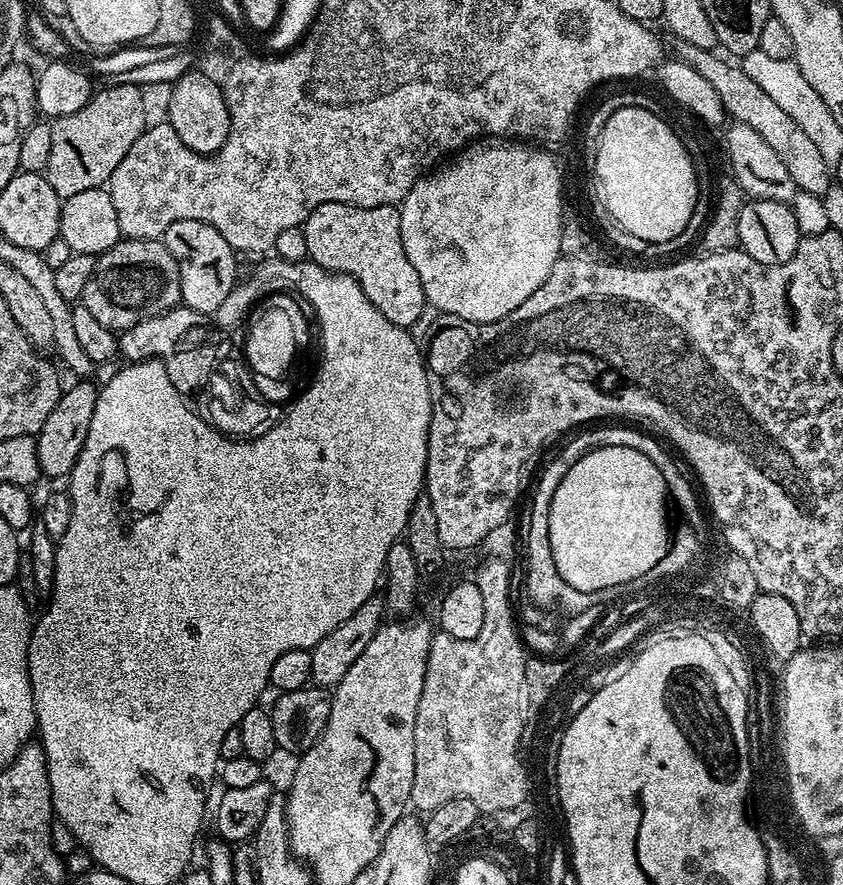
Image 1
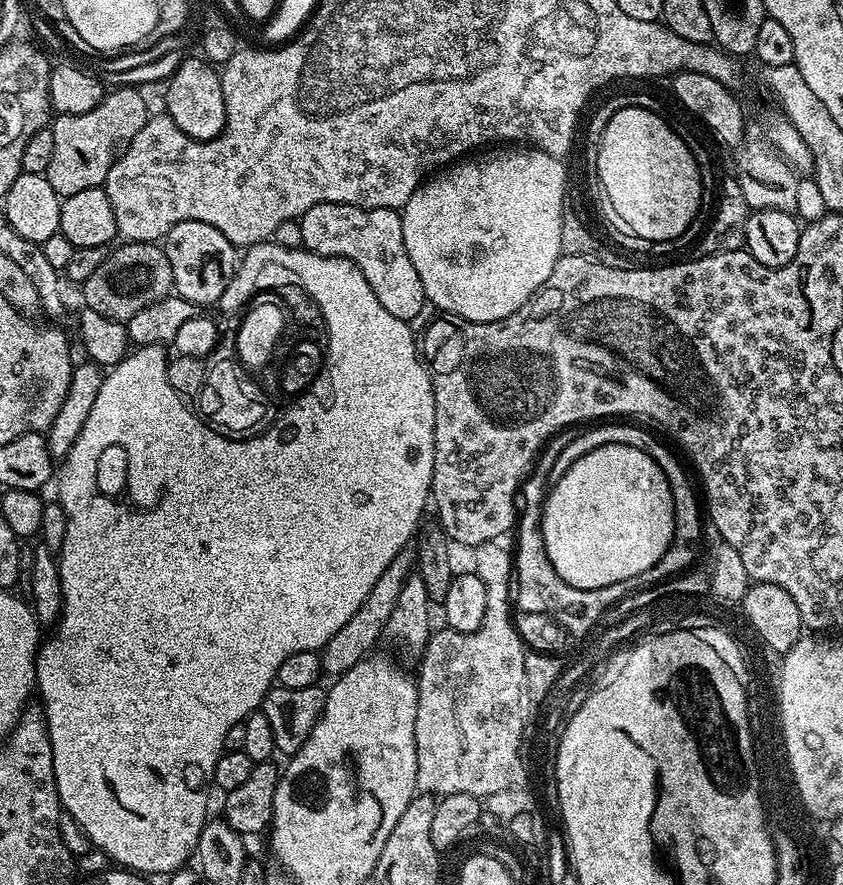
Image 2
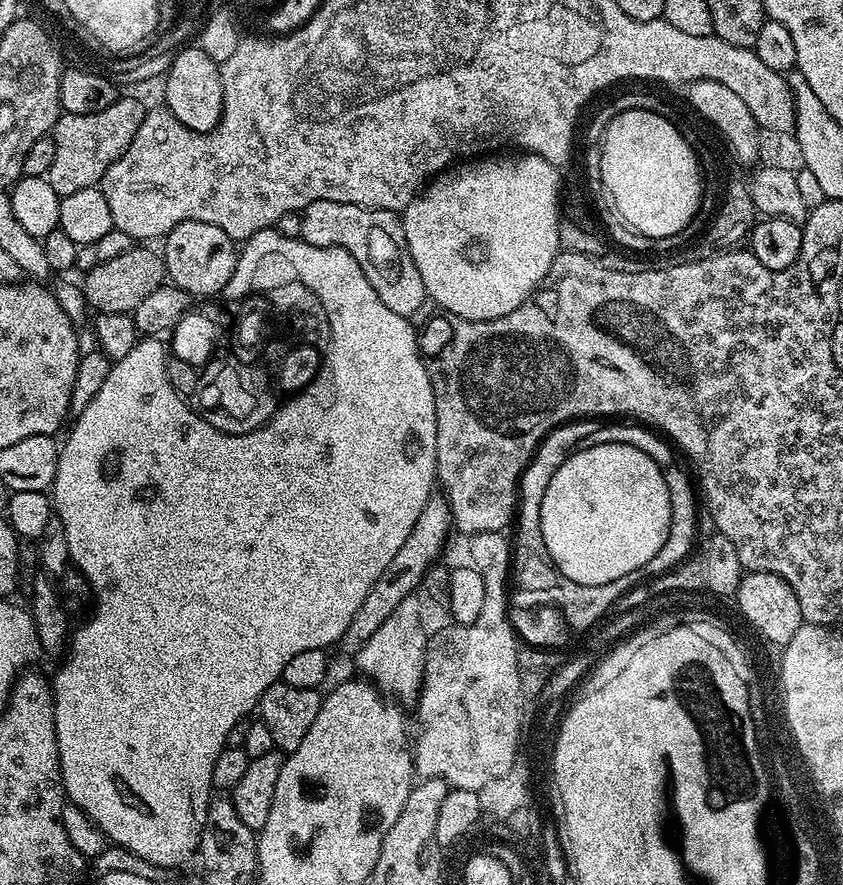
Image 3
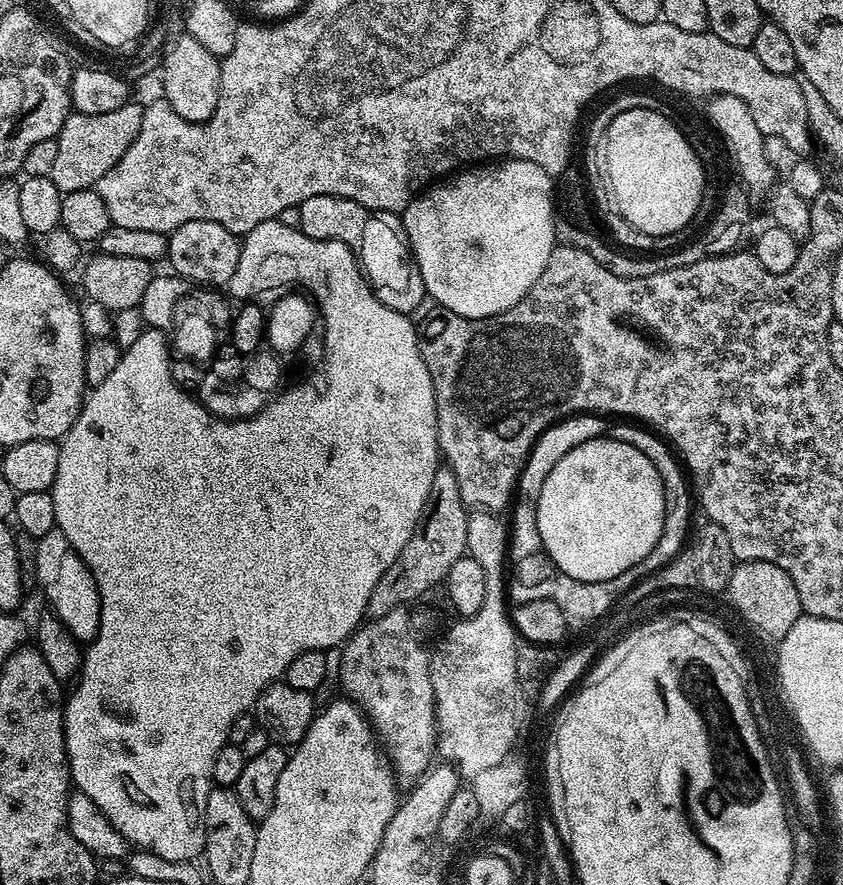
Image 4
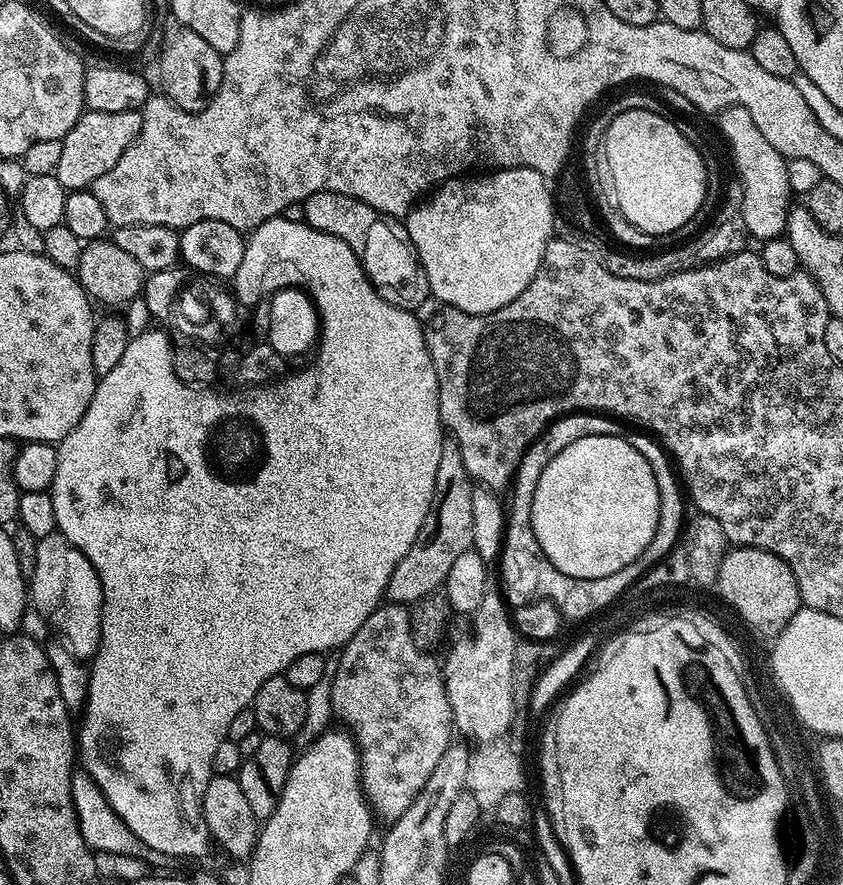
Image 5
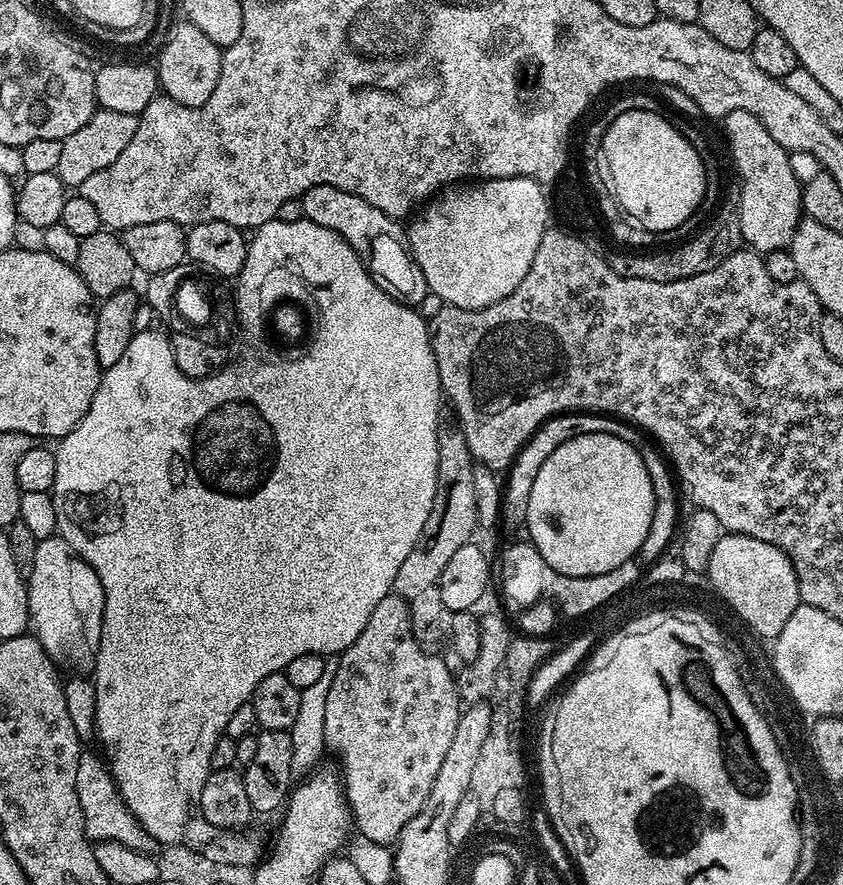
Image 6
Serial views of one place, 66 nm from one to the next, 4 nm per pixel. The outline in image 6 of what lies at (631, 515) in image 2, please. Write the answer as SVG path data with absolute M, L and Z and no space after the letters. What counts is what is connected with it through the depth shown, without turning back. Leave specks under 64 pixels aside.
M583 433L564 441L538 470L530 491L527 527L538 554L554 570L566 576L593 576L606 574L639 553L650 518L654 518L650 468L642 462L636 444L610 433Z

